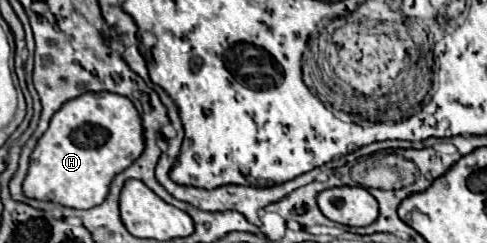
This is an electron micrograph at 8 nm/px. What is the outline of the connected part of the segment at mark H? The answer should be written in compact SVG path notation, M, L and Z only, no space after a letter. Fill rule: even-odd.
M88 92L68 100L52 116L50 128L32 152L22 188L28 198L88 210L106 200L114 176L124 172L142 152L144 128L134 104L120 94Z

